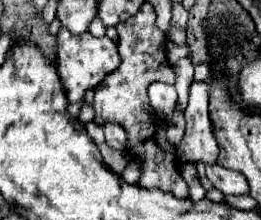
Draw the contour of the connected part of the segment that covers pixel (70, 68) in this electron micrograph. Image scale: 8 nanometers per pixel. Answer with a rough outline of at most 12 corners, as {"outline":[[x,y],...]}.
{"outline":[[57,32],[57,70],[69,102],[119,66],[117,42]]}

